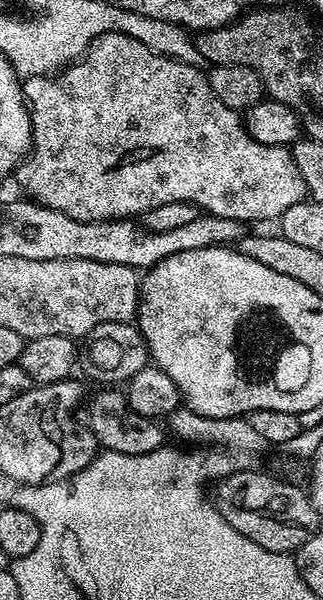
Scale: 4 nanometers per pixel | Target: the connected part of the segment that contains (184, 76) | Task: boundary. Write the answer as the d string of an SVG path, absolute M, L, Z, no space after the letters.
M129 32L105 33L90 43L90 48L82 54L81 58L44 77L27 77L21 82L24 100L30 111L30 139L32 152L25 158L23 164L16 170L18 185L26 189L25 196L47 205L49 209L60 211L77 221L121 221L134 219L144 215L152 207L160 207L160 203L176 203L177 201L190 201L198 206L199 210L211 213L224 219L241 221L270 221L281 218L292 203L307 200L306 184L300 175L300 167L296 167L294 157L285 145L265 145L259 141L249 129L243 114L237 109L224 107L216 95L212 95L209 76L203 70L174 57L167 57L165 52L153 53L151 46L145 40L131 35Z

